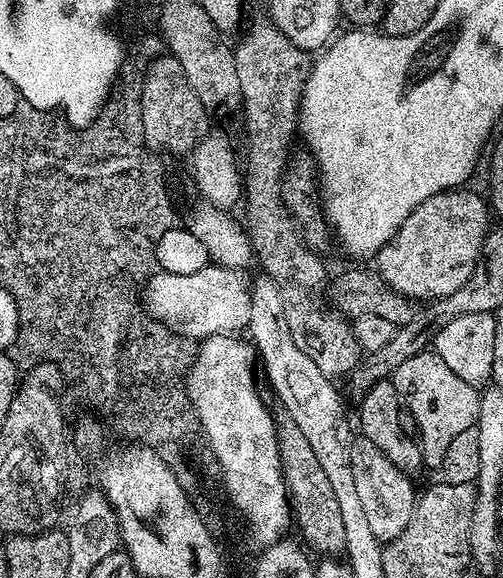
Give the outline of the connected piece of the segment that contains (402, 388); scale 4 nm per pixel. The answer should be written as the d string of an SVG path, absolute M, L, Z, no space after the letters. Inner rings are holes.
M430 349L408 357L408 361L404 361L404 365L394 371L392 382L409 418L411 415L418 426L416 442L422 449L423 464L427 468L441 468L449 443L459 433L464 433L464 429L475 426L478 422L479 388L468 385L468 381L458 377L448 365L444 365L442 358Z

